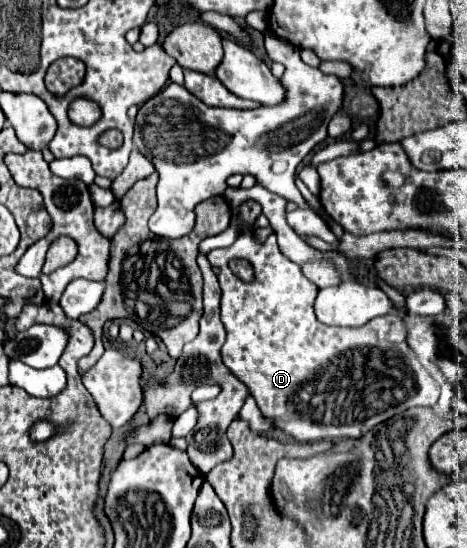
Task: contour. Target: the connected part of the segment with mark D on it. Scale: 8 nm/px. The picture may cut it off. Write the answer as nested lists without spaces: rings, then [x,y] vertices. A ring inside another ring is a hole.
[[[246,232],[232,246],[212,250],[208,260],[212,266],[220,268],[220,318],[228,334],[222,346],[222,362],[230,374],[246,384],[262,416],[270,418],[276,430],[282,430],[300,442],[360,438],[376,424],[386,422],[408,408],[436,404],[440,386],[408,348],[404,322],[396,314],[386,314],[360,328],[336,328],[322,324],[314,314],[318,288],[304,278],[298,264],[278,250],[274,234],[270,234],[264,244],[256,244],[252,232]],[[232,258],[252,264],[252,282],[244,282],[232,274],[228,266]]]

